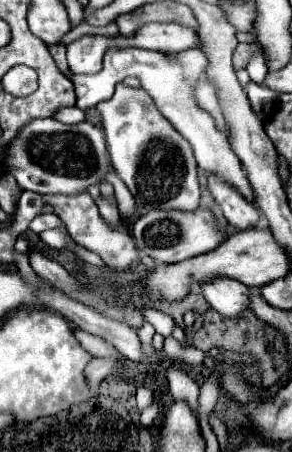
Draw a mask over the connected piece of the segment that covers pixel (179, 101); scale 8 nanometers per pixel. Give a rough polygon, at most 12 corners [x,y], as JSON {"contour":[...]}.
{"contour":[[113,47],[103,69],[75,75],[76,106],[93,109],[135,75],[191,143],[201,169],[253,201],[247,173],[193,97],[208,60]]}

